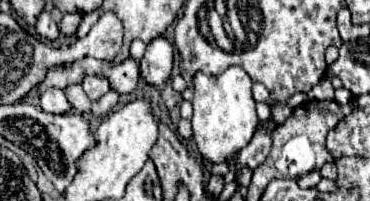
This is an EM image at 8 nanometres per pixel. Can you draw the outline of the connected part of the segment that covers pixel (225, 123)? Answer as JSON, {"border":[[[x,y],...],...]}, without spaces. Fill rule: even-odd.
{"border":[[[229,66],[223,74],[211,76],[211,74],[195,74],[193,76],[193,138],[197,142],[197,148],[201,156],[209,162],[225,162],[229,156],[233,156],[237,150],[247,146],[247,142],[253,138],[255,128],[259,124],[257,112],[255,112],[255,100],[253,100],[253,80],[249,74],[239,66]]]}

